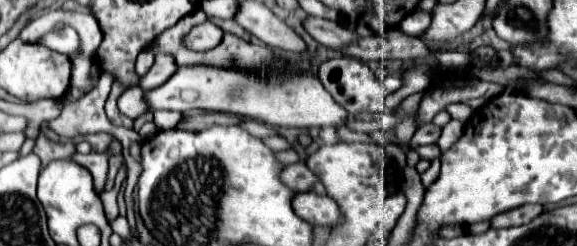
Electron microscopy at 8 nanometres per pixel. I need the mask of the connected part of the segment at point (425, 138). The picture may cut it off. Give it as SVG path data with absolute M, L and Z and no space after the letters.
M425 124L425 126L421 126L421 128L415 132L415 136L411 138L411 148L423 146L423 144L435 144L437 138L439 138L439 134L441 134L441 128L437 128L437 126L433 126L433 124Z

